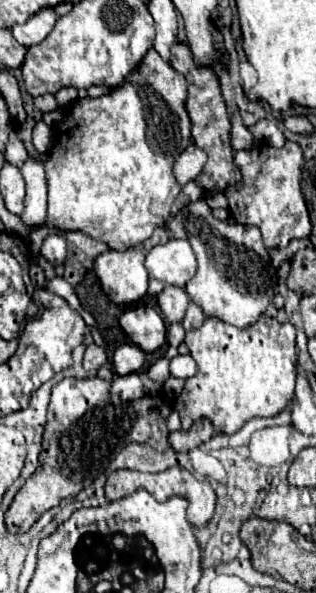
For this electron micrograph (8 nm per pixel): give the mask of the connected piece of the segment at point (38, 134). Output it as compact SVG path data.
M38 122L38 124L34 126L32 143L39 153L44 154L49 151L50 146L52 145L50 134L52 134L52 130L50 130L50 126L46 126L44 122Z

